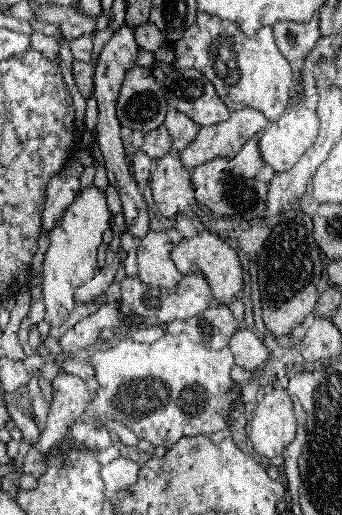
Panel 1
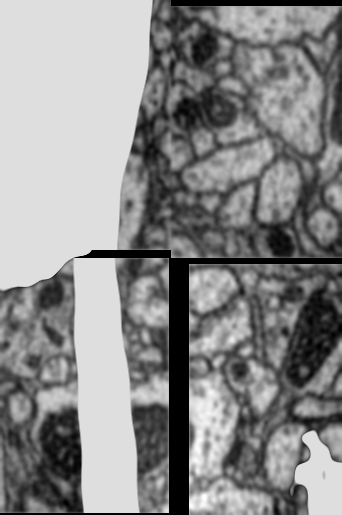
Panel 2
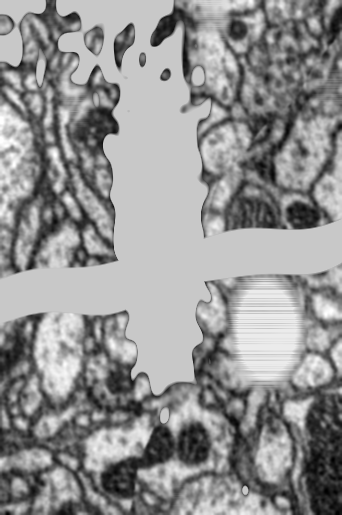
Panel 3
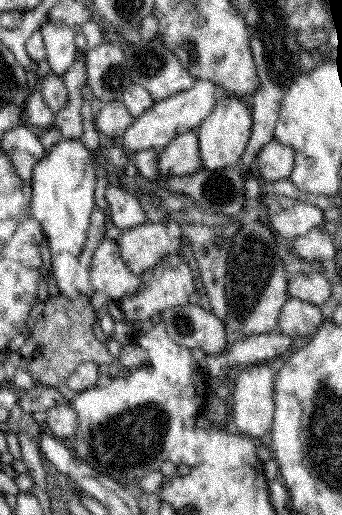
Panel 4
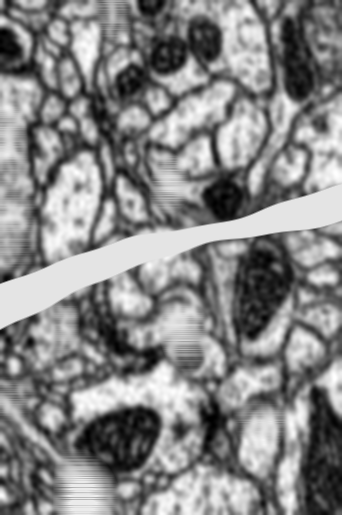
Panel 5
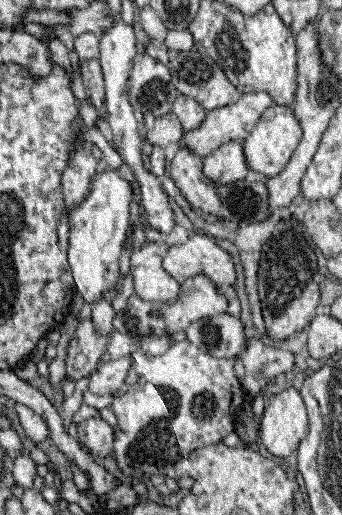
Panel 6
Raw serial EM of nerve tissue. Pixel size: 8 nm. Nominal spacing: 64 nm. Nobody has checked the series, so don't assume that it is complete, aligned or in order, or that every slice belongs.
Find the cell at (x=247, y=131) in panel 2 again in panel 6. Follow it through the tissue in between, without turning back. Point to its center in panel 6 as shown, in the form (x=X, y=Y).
(x=195, y=76)

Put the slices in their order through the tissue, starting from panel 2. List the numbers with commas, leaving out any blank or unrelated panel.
2, 4, 5, 6, 1, 3

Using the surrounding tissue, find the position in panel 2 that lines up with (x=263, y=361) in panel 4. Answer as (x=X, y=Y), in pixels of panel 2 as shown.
(x=304, y=418)

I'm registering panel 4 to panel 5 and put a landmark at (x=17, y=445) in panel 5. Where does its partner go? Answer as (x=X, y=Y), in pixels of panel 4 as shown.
(x=38, y=460)

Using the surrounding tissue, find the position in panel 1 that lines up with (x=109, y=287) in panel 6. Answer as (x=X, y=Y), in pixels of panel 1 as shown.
(x=110, y=273)

